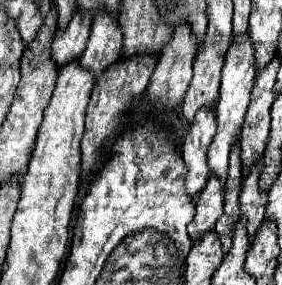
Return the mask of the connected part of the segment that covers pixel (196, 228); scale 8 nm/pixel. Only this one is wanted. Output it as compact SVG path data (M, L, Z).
M210 177L210 183L200 193L196 201L196 215L188 225L188 235L192 237L192 241L200 241L204 233L214 229L216 219L222 215L222 189L224 187L220 187L220 183Z

